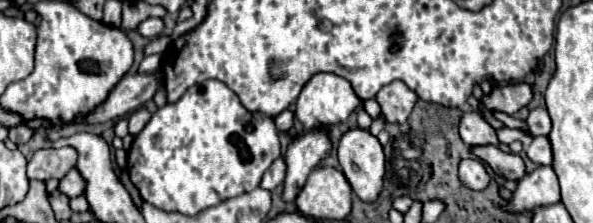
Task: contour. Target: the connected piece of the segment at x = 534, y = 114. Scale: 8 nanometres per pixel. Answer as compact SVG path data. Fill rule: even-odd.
M543 108L531 110L527 124L529 124L529 130L533 136L547 136L551 132L551 118L549 118L547 110L543 110Z

